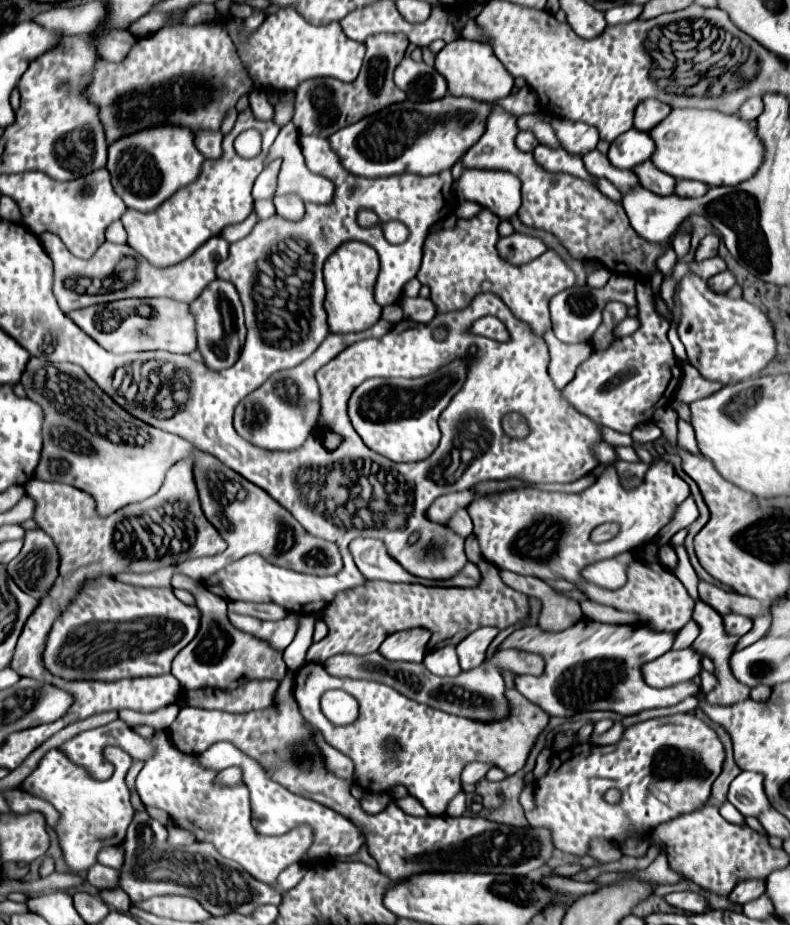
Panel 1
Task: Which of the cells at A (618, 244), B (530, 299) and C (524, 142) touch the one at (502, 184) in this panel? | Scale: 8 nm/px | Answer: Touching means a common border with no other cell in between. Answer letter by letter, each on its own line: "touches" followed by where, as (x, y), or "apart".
A: touches (507, 171)
B: touches (492, 212)
C: apart

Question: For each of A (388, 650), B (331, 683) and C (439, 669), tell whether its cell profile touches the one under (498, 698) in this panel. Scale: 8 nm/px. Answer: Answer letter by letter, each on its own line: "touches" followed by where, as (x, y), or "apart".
A: touches (398, 660)
B: touches (423, 702)
C: touches (439, 675)

